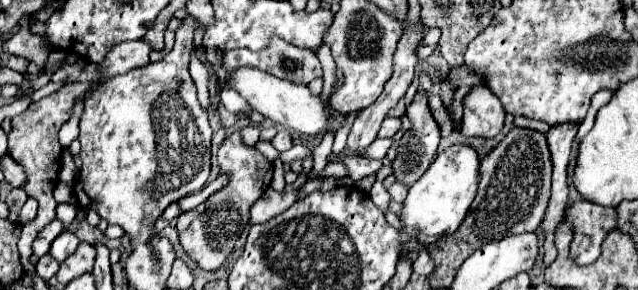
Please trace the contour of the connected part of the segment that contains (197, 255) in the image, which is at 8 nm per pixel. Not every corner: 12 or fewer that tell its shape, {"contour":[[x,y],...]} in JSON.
{"contour":[[234,132],[218,148],[230,184],[178,218],[186,254],[208,272],[230,256],[272,162]]}

